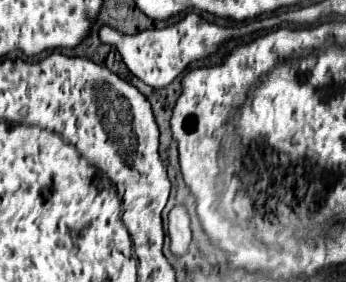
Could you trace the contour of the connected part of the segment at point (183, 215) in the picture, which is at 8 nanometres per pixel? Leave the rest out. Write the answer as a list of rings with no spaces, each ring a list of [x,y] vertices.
[[[176,205],[168,215],[168,235],[170,235],[170,253],[174,257],[186,255],[192,235],[190,235],[190,219],[182,205]]]

